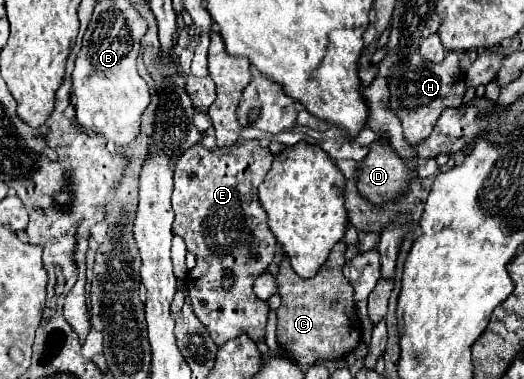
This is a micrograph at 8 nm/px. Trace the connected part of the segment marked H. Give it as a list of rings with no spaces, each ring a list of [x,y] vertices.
[[[448,52],[444,62],[432,64],[420,58],[420,54],[412,54],[408,62],[398,64],[392,70],[390,78],[390,110],[400,118],[404,138],[410,144],[418,144],[432,132],[436,120],[446,108],[458,108],[462,104],[466,92],[464,74],[458,68],[458,54]]]

